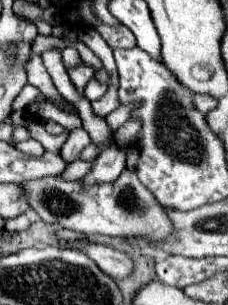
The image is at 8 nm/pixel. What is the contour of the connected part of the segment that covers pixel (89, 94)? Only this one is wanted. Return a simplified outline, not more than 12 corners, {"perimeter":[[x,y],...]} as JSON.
{"perimeter":[[96,78],[86,84],[84,94],[88,100],[104,96],[108,90]]}

